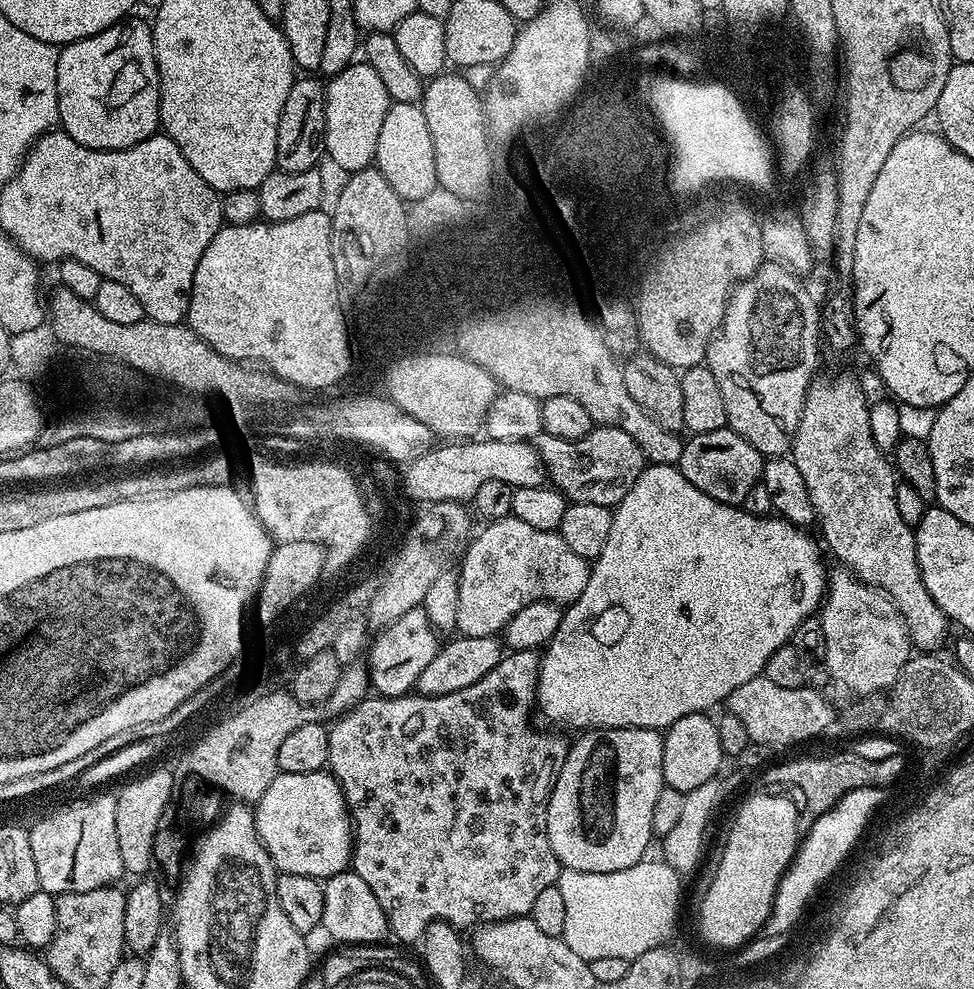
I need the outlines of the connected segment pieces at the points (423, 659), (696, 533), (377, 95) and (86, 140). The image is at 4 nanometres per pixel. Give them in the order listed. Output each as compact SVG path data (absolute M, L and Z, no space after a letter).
M417 607L403 614L396 622L376 636L377 640L367 649L367 672L370 684L381 696L406 696L416 687L418 674L430 666L430 661L442 647L441 637L432 627L423 607Z
M649 463L645 467L643 474L638 478L638 482L634 482L630 494L626 494L626 498L622 498L622 502L616 505L613 511L610 538L606 538L606 546L602 546L602 554L598 554L598 558L591 561L586 590L582 590L582 594L573 604L567 605L566 611L561 615L560 625L554 634L554 638L543 649L540 657L540 677L536 683L538 712L541 712L546 719L553 720L556 724L565 724L568 728L576 728L575 730L587 730L590 728L655 728L657 730L666 730L674 722L678 722L678 718L686 718L686 714L707 713L709 710L712 710L708 708L714 707L715 704L723 705L727 701L728 696L734 690L738 690L738 686L743 686L746 682L750 682L750 678L761 675L768 664L768 659L774 654L774 650L778 650L783 644L791 641L794 630L798 630L798 622L802 622L807 616L817 615L818 609L821 607L828 587L828 576L826 571L824 572L824 564L820 561L820 552L816 549L815 542L804 532L807 531L801 525L791 524L789 520L783 519L779 515L755 516L745 512L743 507L720 504L714 498L702 494L702 490L698 490L698 486L694 486L680 473L679 467L671 464Z
M353 62L349 68L331 77L326 84L326 149L327 159L333 160L344 174L360 172L376 159L378 134L390 107L388 91L367 62Z
M125 18L120 23L102 30L90 38L82 38L73 44L65 44L59 49L58 82L56 83L56 89L58 90L58 114L60 115L58 124L67 136L74 138L74 142L78 142L87 148L102 148L105 150L129 148L138 142L142 142L147 136L157 135L160 128L160 71L156 65L156 47L152 41L152 30L147 19L145 21L132 19Z

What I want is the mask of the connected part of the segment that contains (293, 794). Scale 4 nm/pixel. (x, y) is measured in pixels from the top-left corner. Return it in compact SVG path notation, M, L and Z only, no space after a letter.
M321 770L319 772L307 772L306 774L294 774L293 772L280 772L267 786L265 793L260 800L254 804L254 815L256 818L256 832L260 835L260 841L264 843L264 849L270 854L273 864L276 865L277 873L285 872L286 874L306 874L317 878L327 878L345 871L349 867L352 859L352 846L354 843L354 833L352 822L348 814L348 804L344 800L344 792L340 789L340 783L337 782L331 771Z

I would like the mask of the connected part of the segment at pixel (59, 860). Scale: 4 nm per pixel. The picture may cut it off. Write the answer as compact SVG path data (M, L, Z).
M104 791L89 795L89 800L68 804L31 825L28 837L38 865L39 891L59 894L94 890L115 885L116 879L125 875L122 854L118 854L116 796Z

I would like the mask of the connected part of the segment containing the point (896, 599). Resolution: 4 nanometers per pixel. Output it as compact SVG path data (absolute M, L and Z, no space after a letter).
M832 376L829 380L813 379L812 384L808 387L806 402L802 406L802 418L798 422L796 436L792 439L792 451L790 459L794 466L798 466L798 474L806 482L806 490L810 490L810 502L812 508L816 511L815 523L820 524L820 532L824 535L824 540L828 543L828 548L841 560L843 567L851 571L852 575L863 580L865 584L881 591L896 606L897 613L904 624L908 627L908 638L913 645L920 650L940 650L944 644L944 639L948 636L950 621L948 615L941 610L938 602L930 598L926 590L926 582L922 582L922 574L918 566L918 554L916 553L916 533L913 525L902 522L902 514L898 514L898 502L896 501L896 485L898 483L898 473L890 463L889 457L874 442L874 434L870 434L870 401L868 395L862 390L859 379L852 376Z

